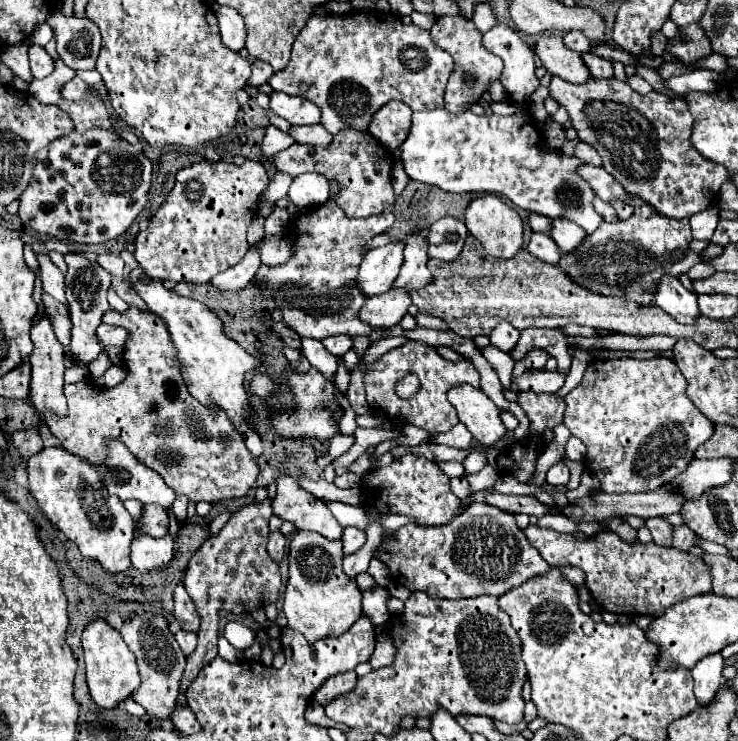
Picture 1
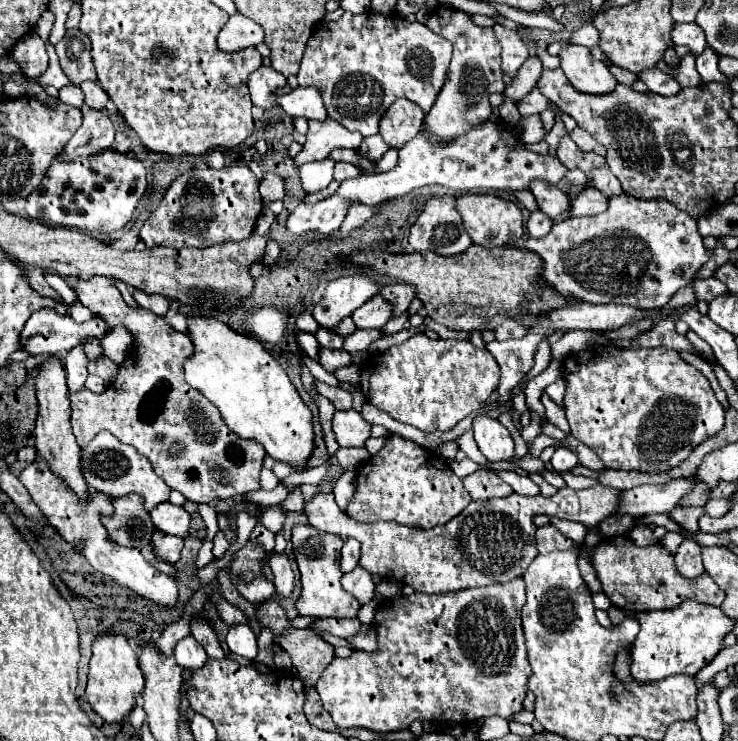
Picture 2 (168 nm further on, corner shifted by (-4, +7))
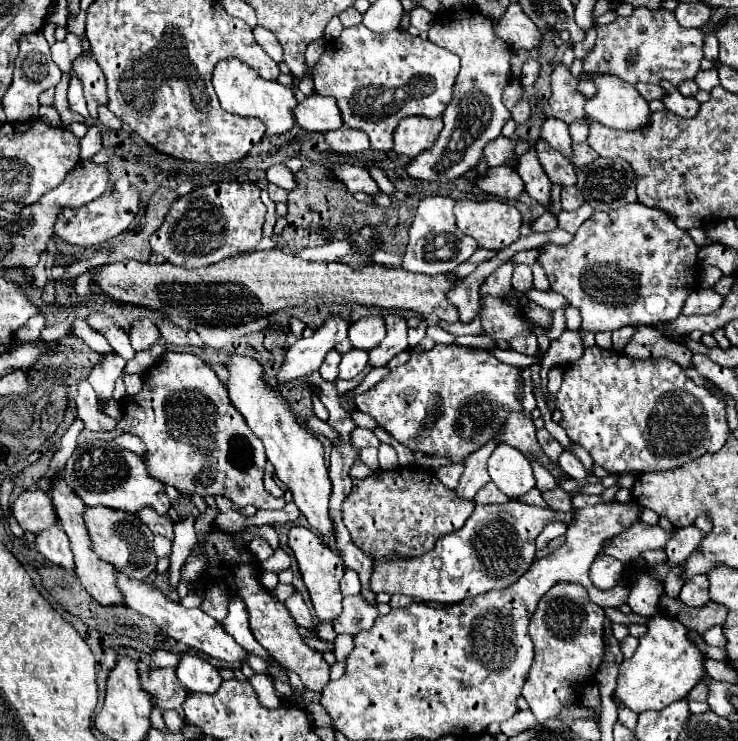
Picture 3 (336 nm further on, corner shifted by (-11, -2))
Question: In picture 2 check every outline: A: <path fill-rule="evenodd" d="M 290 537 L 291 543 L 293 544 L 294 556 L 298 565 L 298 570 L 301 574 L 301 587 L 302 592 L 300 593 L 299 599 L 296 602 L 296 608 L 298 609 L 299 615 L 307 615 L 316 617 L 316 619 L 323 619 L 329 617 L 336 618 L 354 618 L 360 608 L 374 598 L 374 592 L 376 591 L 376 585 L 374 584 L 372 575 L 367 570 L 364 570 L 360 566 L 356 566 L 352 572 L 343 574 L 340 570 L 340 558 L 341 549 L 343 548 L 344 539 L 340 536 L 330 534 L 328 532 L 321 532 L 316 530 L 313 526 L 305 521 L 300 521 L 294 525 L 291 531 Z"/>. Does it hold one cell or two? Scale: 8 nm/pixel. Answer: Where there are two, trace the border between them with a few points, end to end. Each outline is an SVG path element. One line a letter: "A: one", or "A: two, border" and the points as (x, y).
A: two, border (343, 574), (340, 578), (342, 587), (361, 606)

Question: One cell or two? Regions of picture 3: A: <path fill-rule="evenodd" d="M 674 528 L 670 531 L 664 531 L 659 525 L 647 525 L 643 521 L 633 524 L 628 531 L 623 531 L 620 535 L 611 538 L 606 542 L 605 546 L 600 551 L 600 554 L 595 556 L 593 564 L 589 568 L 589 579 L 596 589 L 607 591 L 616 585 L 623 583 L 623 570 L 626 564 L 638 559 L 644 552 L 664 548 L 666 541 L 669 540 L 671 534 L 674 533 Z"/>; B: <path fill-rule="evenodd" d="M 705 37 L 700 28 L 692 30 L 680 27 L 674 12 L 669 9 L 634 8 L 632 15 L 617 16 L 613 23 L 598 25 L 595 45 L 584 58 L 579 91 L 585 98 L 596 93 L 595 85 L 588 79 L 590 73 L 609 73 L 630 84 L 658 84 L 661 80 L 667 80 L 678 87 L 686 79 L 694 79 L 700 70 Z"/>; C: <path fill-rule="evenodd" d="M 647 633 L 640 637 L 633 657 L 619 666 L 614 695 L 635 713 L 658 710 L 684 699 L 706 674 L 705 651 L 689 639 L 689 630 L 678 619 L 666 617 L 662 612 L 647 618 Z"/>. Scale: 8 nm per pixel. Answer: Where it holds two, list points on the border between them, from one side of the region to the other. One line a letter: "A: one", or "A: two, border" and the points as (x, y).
A: two, border (600, 554), (611, 554), (625, 564)
B: one
C: one

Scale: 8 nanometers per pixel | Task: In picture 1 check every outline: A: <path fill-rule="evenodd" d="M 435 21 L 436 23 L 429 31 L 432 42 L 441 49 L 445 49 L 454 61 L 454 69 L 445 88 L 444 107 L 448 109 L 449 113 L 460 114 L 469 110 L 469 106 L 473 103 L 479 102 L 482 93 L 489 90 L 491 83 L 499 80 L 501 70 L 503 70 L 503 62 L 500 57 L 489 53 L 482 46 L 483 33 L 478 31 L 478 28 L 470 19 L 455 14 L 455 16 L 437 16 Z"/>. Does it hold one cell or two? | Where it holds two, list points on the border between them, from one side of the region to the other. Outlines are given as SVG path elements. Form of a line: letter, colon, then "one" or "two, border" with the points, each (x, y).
A: one

